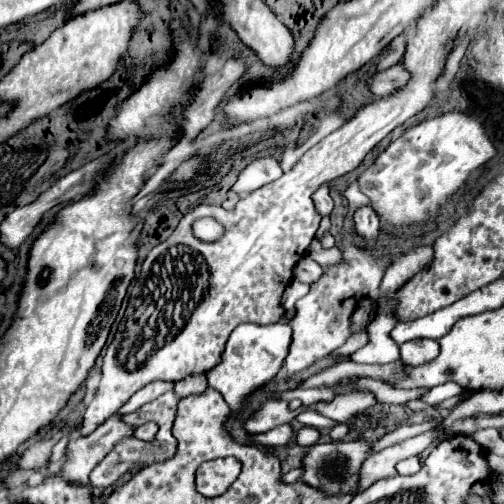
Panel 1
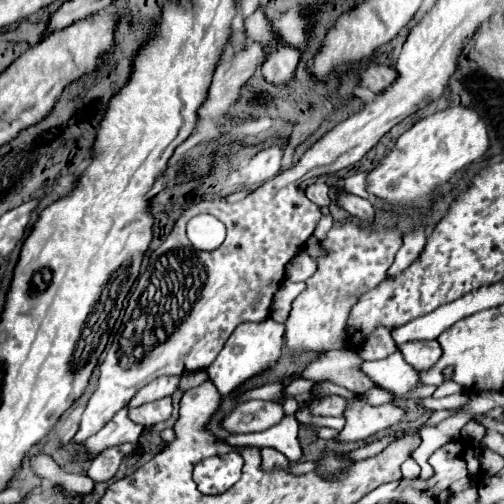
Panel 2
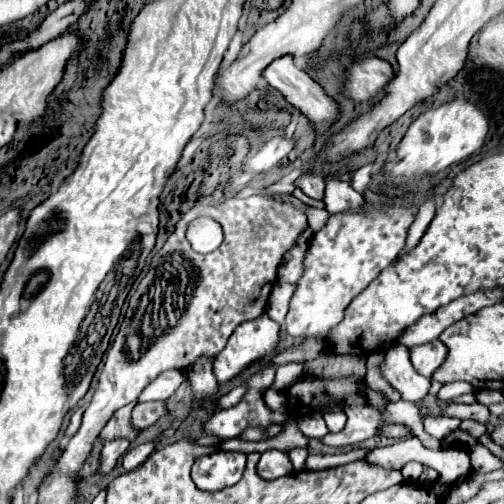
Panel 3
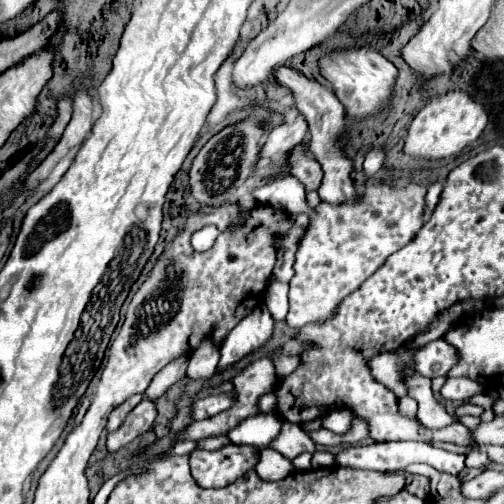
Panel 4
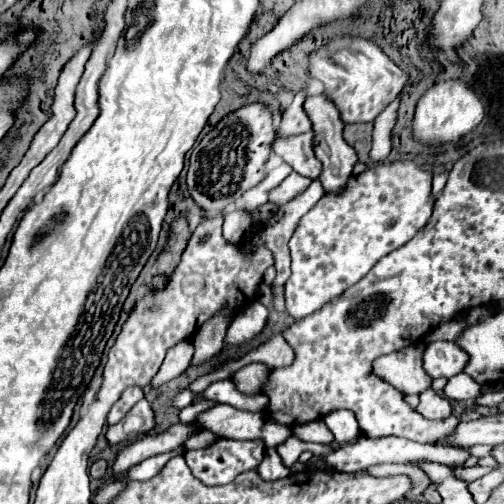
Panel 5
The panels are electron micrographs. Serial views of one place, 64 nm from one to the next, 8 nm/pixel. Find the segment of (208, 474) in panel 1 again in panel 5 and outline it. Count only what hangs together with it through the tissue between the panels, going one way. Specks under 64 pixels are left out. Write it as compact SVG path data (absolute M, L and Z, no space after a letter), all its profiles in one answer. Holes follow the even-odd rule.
M218 438L212 446L200 448L200 450L188 450L184 454L184 460L192 474L204 482L206 486L218 486L232 482L238 474L256 470L264 458L264 442L262 440L232 440L232 438Z

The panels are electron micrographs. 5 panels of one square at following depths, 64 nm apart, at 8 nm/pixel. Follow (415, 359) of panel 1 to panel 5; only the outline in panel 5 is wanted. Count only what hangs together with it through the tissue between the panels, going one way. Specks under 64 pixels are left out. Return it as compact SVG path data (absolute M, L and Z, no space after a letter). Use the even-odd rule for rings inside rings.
M430 342L424 352L424 370L432 378L450 378L464 370L468 354L454 342Z

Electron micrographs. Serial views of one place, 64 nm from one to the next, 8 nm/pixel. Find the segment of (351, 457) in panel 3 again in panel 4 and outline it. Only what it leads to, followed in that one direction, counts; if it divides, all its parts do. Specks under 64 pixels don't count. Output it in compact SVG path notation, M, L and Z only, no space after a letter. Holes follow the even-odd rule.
M316 452L312 456L312 468L324 468L324 466L332 466L334 464L334 454L330 452Z

